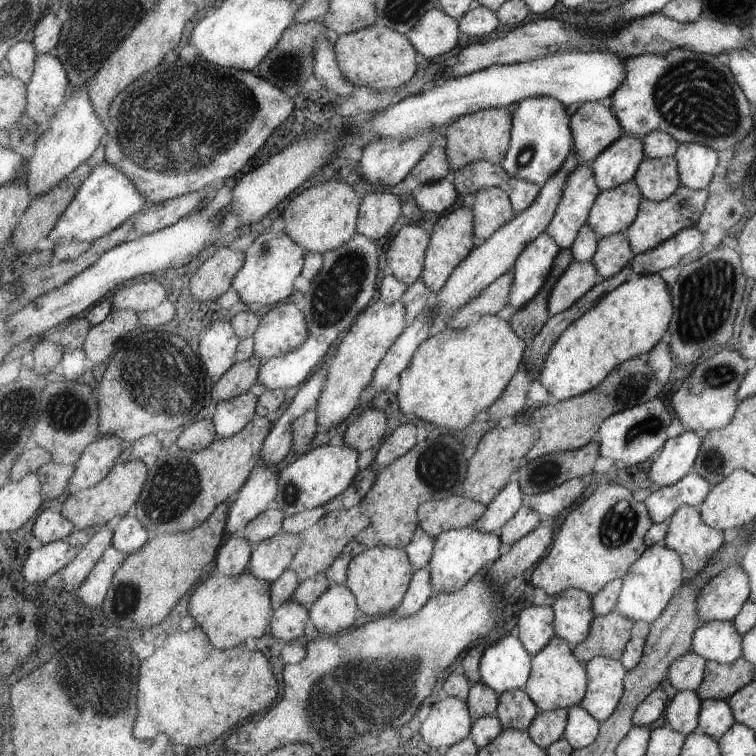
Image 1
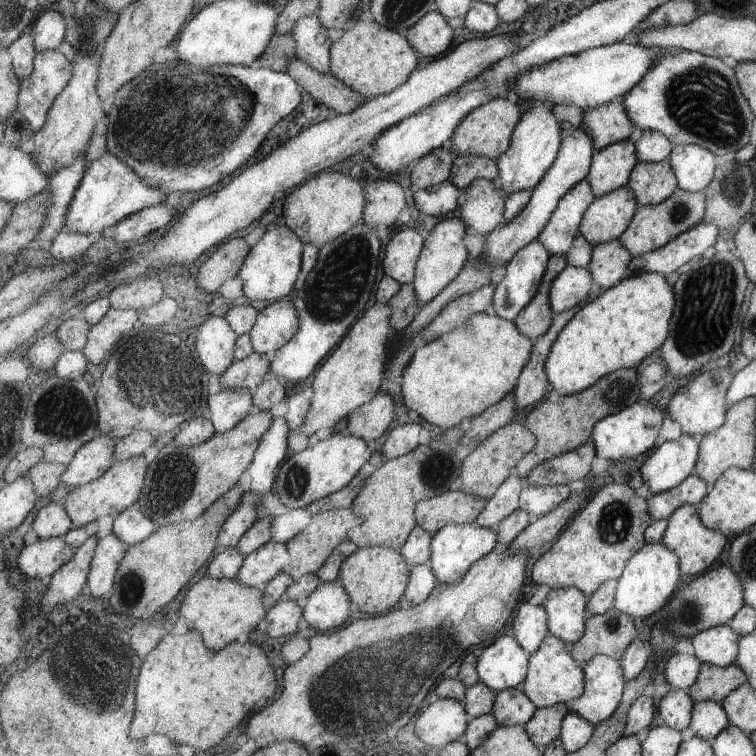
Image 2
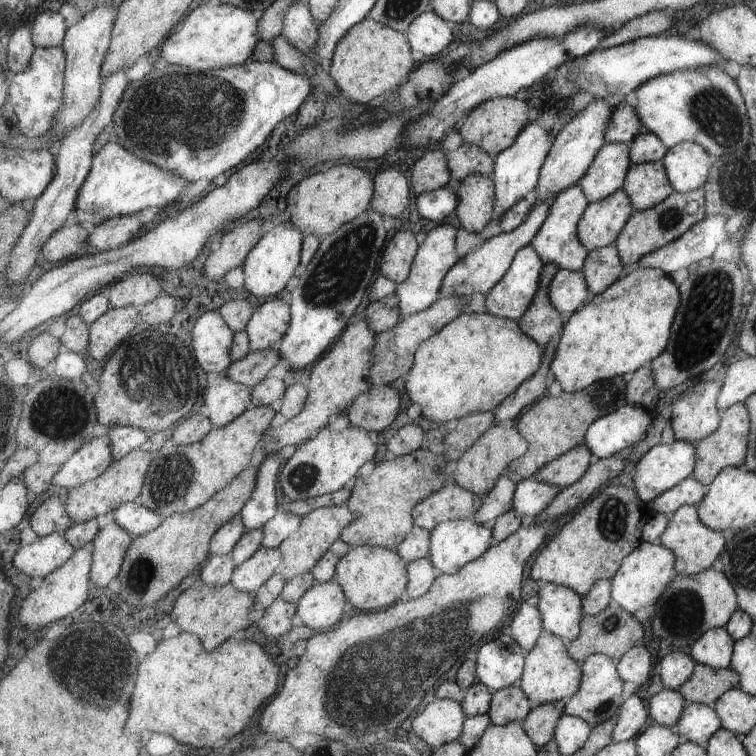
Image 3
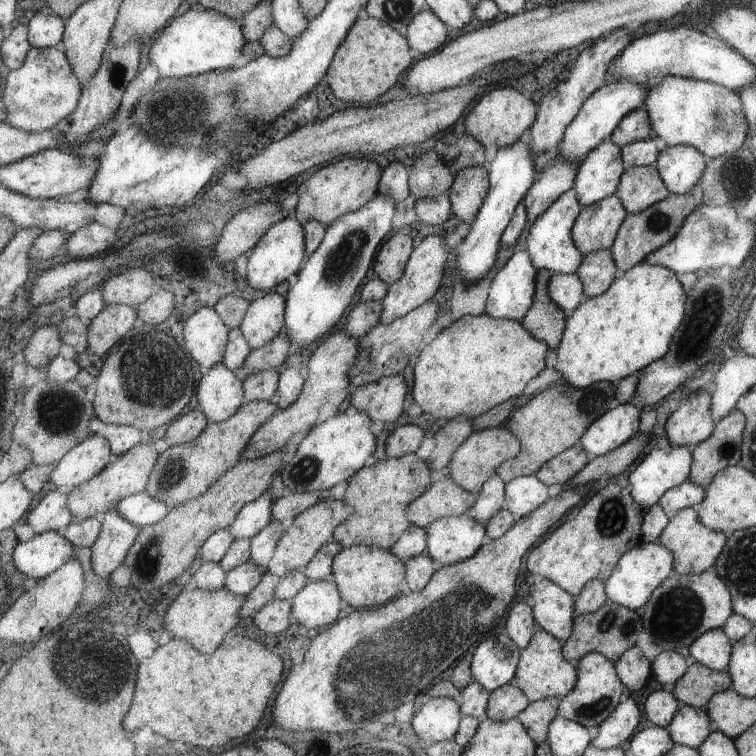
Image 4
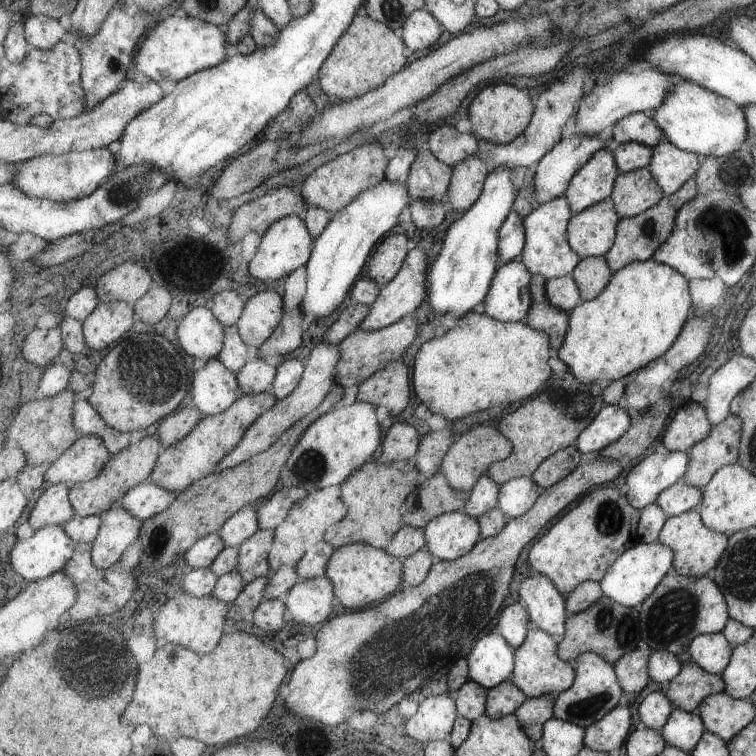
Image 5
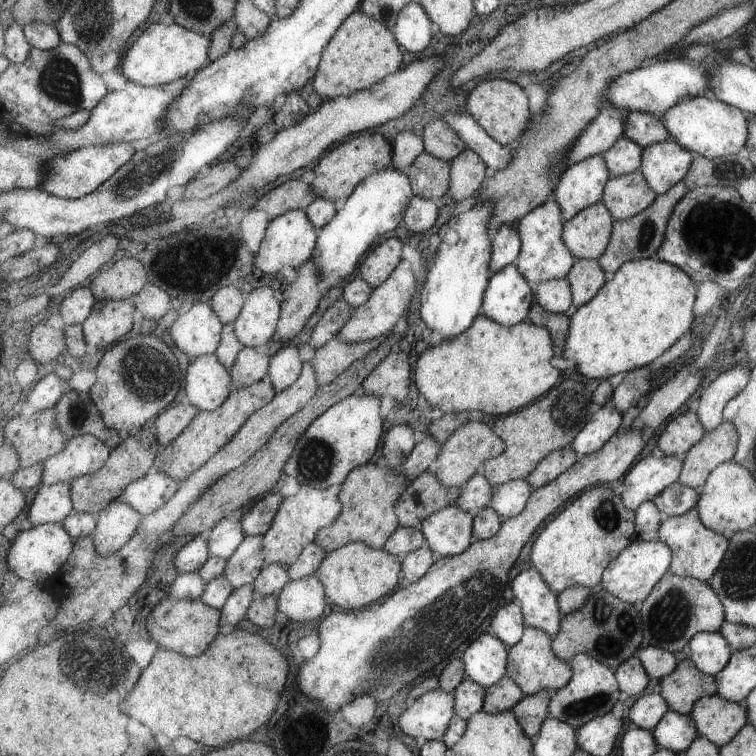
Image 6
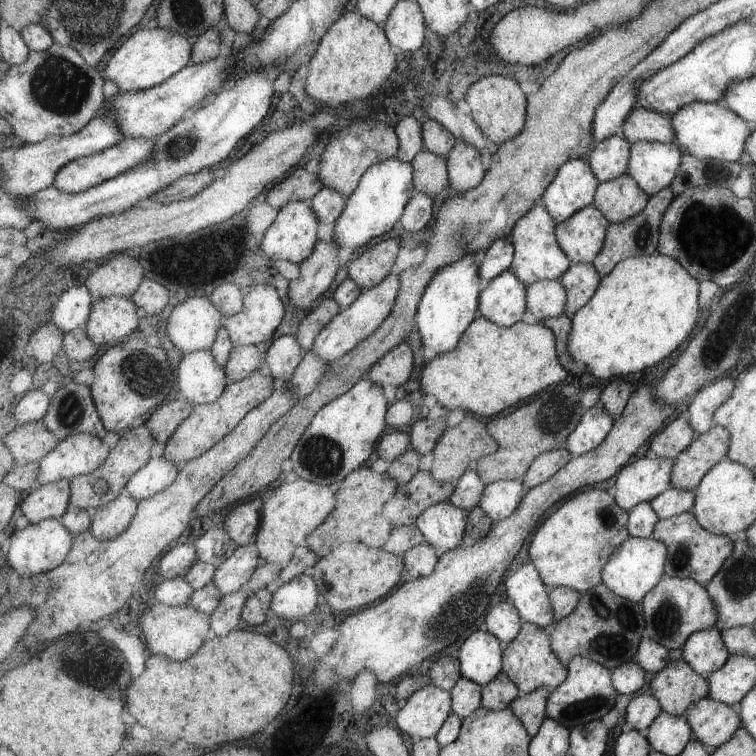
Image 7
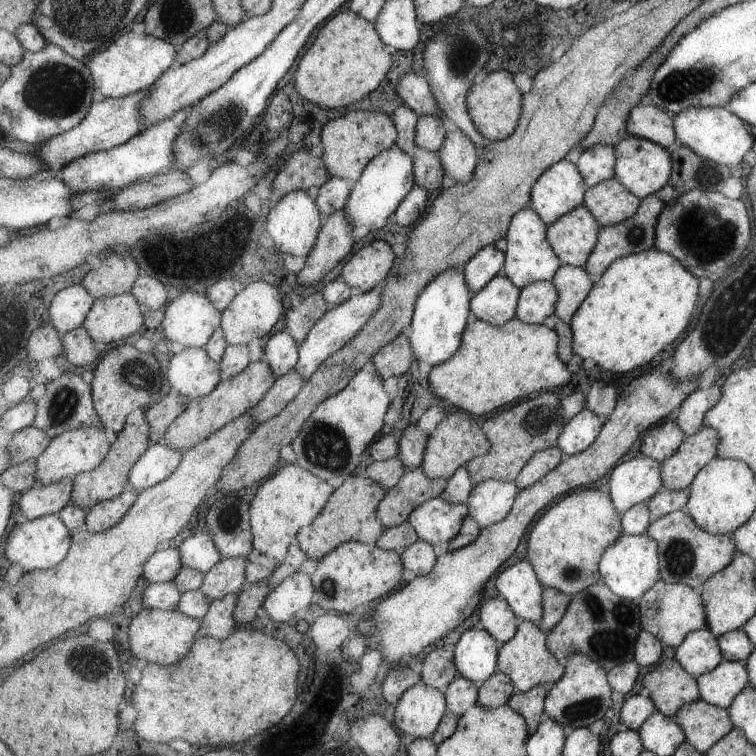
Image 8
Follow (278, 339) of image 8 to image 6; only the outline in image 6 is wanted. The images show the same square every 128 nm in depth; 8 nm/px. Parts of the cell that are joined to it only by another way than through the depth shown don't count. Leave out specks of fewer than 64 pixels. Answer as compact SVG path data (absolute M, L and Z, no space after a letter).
M285 346L270 360L267 380L278 393L287 390L301 376L304 362L299 356L299 347Z

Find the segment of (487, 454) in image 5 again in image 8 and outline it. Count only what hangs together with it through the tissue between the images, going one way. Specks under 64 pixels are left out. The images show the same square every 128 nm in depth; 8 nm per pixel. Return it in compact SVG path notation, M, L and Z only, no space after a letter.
M451 409L445 422L430 434L423 468L427 476L432 479L449 480L462 467L467 467L467 462L473 458L487 454L491 450L490 439L483 432L483 426L477 424L477 418L465 410Z

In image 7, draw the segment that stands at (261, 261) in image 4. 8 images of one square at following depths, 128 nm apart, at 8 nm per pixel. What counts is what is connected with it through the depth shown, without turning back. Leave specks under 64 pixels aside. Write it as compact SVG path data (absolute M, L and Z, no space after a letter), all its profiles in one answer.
M293 201L287 203L287 206L279 211L271 228L265 233L260 247L265 255L275 262L287 260L287 262L293 262L300 266L315 253L315 248L318 246L320 240L317 236L319 221L318 215L315 214L313 206L309 202Z

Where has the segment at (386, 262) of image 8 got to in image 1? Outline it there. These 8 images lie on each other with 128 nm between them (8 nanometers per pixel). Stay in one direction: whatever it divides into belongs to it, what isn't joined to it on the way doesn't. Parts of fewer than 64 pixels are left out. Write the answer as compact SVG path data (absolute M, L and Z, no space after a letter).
M407 224L394 236L386 252L387 268L407 286L415 284L426 268L431 235L415 224Z

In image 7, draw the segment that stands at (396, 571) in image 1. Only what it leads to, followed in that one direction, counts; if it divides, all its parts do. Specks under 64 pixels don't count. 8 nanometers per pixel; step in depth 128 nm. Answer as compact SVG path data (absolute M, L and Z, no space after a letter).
M359 542L339 546L331 554L320 558L310 571L322 599L337 617L366 609L388 597L403 580L404 558L393 552L373 549Z

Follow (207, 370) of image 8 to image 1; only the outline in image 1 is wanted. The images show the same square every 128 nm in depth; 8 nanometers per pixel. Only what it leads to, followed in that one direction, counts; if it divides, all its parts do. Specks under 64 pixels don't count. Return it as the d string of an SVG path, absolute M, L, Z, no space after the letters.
M247 391L233 400L221 401L216 406L212 421L218 438L234 437L250 424L258 414L259 399Z

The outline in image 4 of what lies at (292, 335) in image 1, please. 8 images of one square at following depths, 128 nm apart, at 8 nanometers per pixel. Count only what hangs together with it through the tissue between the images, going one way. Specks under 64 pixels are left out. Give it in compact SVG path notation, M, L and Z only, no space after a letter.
M275 291L255 299L240 326L252 349L268 345L285 330L285 297Z

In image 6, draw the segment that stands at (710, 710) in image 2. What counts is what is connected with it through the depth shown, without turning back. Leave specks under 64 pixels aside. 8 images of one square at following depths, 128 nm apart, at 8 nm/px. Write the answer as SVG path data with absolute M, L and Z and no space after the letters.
M677 711L669 712L653 731L660 747L684 755L700 737L695 719Z

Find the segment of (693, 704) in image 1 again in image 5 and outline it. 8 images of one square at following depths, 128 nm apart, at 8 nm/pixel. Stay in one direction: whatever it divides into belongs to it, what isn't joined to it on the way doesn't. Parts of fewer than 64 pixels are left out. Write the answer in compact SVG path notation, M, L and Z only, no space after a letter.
M660 691L649 693L638 706L638 716L645 726L660 731L674 712L674 702Z

